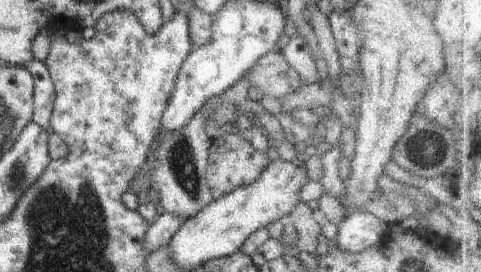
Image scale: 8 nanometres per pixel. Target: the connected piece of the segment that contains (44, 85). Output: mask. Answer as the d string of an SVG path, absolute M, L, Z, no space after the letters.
M33 58L24 66L34 80L34 111L32 121L46 129L50 125L50 116L54 107L54 86L45 63Z

